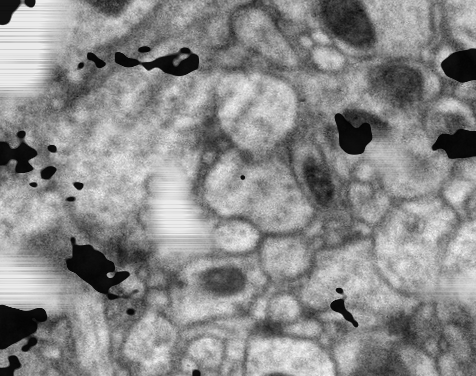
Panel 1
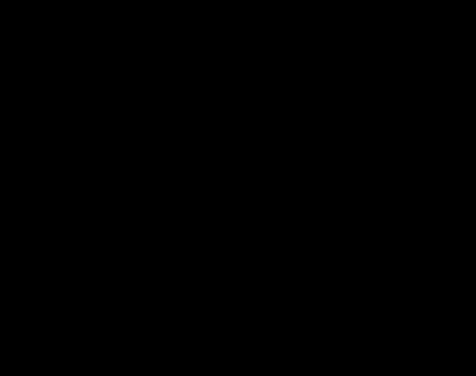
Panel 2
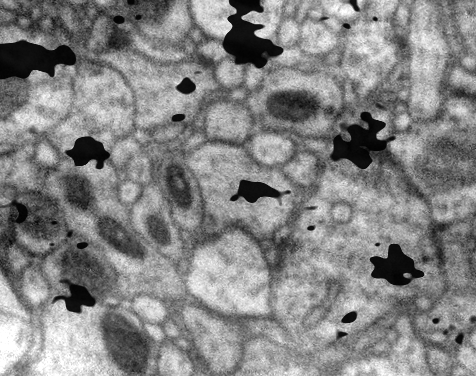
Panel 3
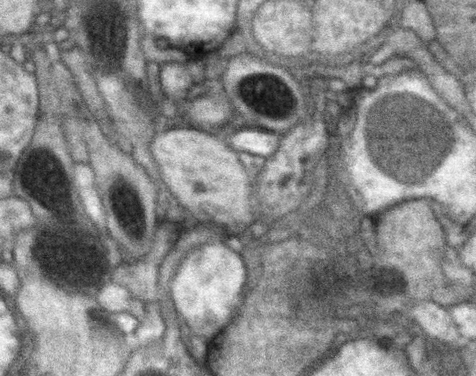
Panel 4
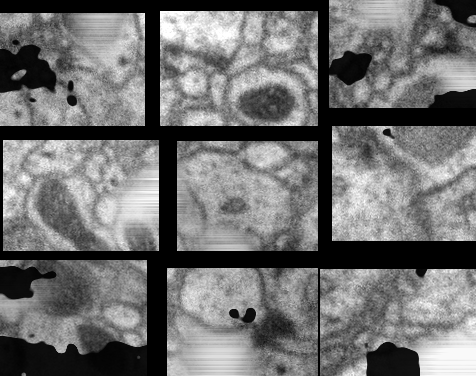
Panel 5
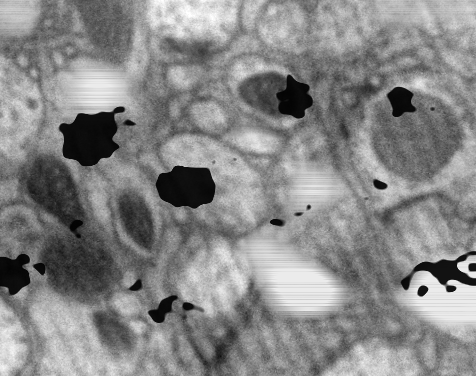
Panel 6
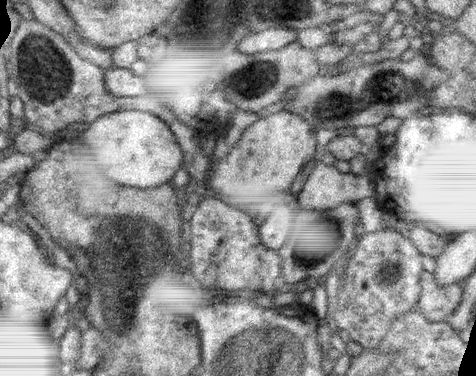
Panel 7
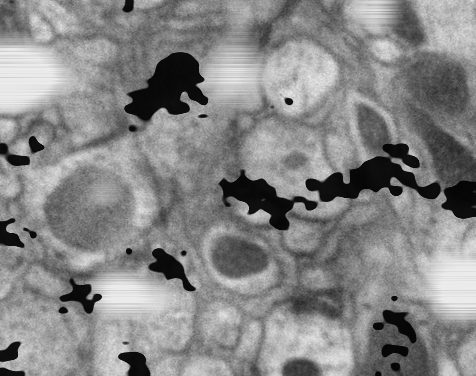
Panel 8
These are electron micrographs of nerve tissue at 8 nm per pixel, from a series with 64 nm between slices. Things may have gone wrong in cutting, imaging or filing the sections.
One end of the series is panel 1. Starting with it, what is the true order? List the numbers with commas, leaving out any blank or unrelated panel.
1, 3, 5, 8, 6, 4, 7

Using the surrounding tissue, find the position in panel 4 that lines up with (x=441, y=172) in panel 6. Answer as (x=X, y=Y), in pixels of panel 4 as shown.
(x=435, y=175)

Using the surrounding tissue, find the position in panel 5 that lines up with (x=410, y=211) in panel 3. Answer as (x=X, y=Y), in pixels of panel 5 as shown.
(x=403, y=178)

